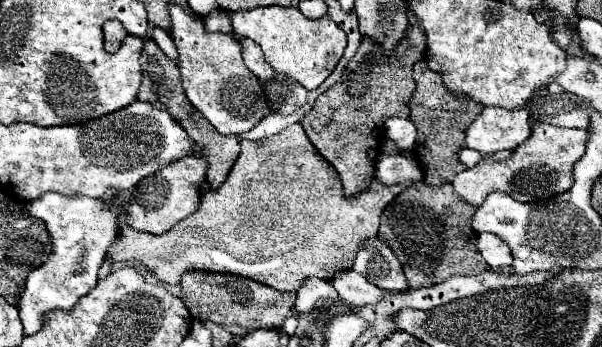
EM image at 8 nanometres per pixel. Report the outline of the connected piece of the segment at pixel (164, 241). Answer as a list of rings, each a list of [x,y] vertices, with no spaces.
[[[291,124],[271,138],[257,142],[241,140],[239,144],[241,154],[235,160],[227,180],[219,190],[207,190],[201,194],[201,202],[189,218],[183,218],[177,222],[177,226],[157,236],[149,232],[137,232],[129,224],[121,224],[121,234],[109,248],[105,260],[137,262],[157,280],[167,284],[179,284],[179,278],[185,270],[207,270],[239,274],[275,290],[297,292],[305,278],[313,276],[321,280],[333,280],[337,272],[351,270],[361,242],[365,238],[377,236],[385,206],[411,184],[405,182],[397,186],[383,186],[373,178],[365,192],[357,194],[355,198],[345,198],[339,174],[321,154],[317,154],[301,124]]]

